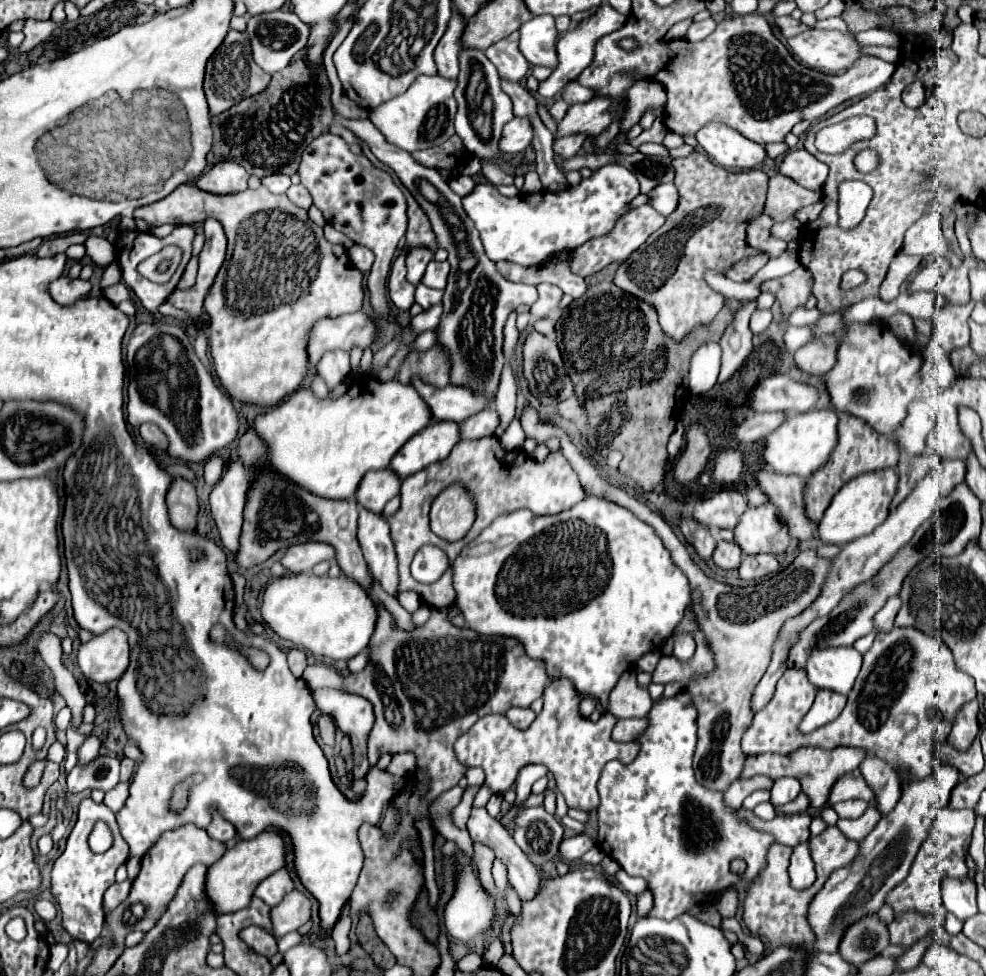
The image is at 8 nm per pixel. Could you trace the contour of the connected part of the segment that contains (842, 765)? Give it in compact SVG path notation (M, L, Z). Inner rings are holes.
M802 746L794 754L788 754L788 756L780 756L780 754L748 756L742 776L750 778L750 776L756 776L756 774L764 774L764 776L770 776L773 781L785 776L794 776L794 778L800 780L802 790L806 794L810 794L810 806L822 808L828 800L830 786L842 774L846 774L850 770L856 770L862 764L862 758L866 758L864 752L866 750L858 750L858 748L850 748L850 746L842 746L842 748L838 746L834 750L822 750L820 746Z

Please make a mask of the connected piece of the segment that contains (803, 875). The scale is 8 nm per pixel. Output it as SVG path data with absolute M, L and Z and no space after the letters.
M810 840L800 842L798 846L792 848L792 858L790 858L790 878L794 888L806 888L814 882L814 862L810 858Z

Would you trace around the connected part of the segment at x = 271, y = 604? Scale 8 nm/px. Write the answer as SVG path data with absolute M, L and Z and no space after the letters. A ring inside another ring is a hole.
M290 574L280 580L276 578L266 586L262 618L280 638L302 646L312 654L332 660L350 660L368 646L374 624L378 622L378 604L360 582L354 582L344 574L338 578Z

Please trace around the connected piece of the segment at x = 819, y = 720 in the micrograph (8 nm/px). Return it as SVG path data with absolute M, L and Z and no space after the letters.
M818 690L810 712L804 716L804 720L800 724L800 730L814 732L820 726L826 726L828 722L838 718L838 714L844 710L844 706L846 706L846 696L842 696L838 692L830 692L830 690Z

